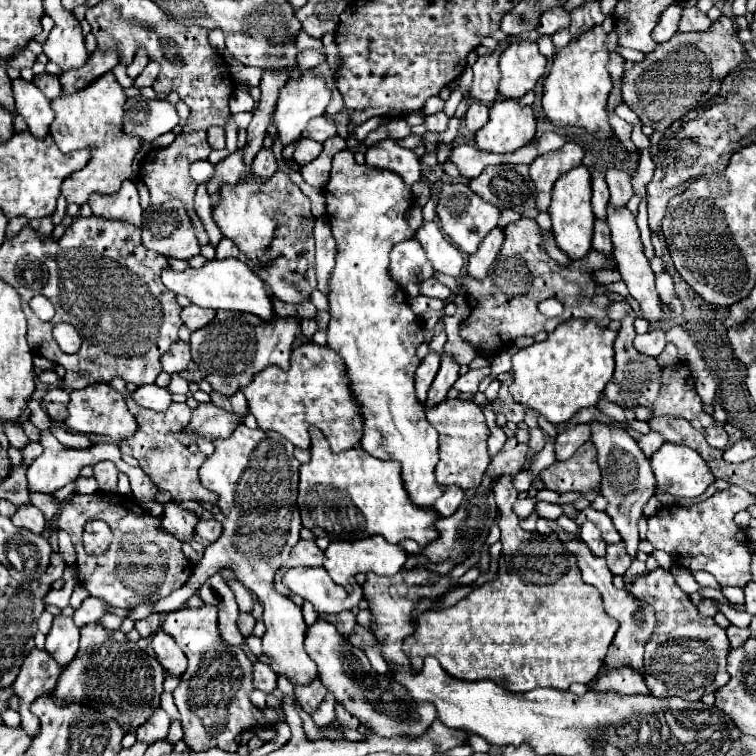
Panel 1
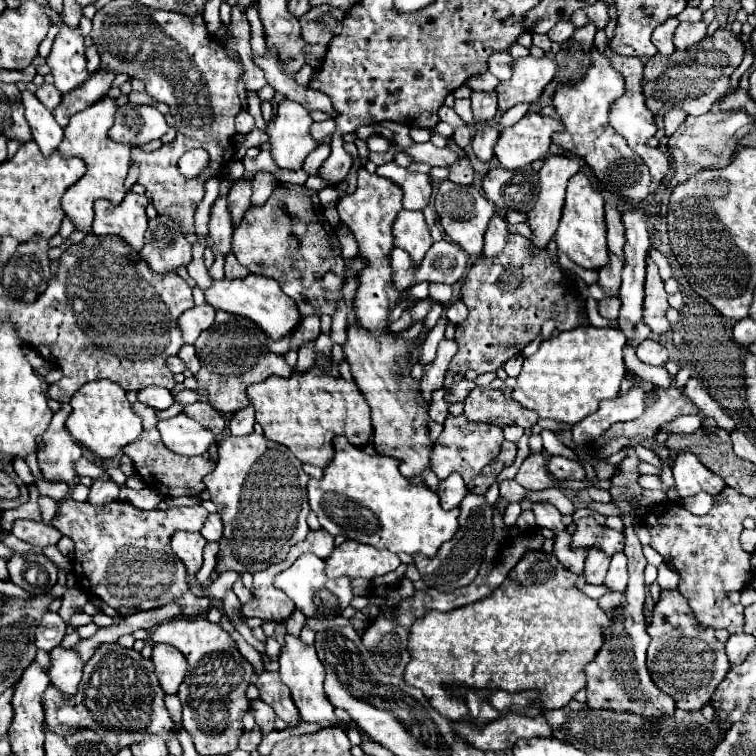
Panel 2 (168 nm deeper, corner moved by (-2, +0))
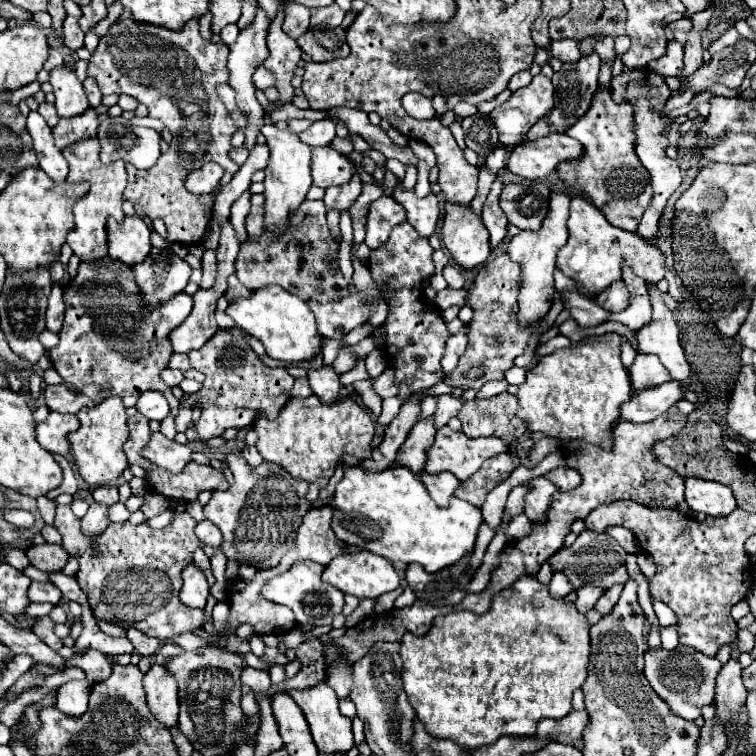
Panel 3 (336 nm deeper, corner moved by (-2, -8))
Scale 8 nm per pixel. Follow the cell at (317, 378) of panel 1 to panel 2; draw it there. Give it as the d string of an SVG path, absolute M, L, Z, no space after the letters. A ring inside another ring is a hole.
M311 367L307 373L289 379L269 377L247 389L255 407L255 419L267 439L285 445L301 461L315 467L327 467L333 459L333 437L343 435L355 447L365 447L373 435L371 409L357 383L333 377L329 371Z

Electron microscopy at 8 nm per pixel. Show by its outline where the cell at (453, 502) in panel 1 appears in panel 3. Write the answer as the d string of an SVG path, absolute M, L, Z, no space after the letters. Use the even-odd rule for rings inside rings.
M423 473L423 475L421 475L421 481L425 483L429 495L433 497L433 501L435 501L439 507L449 507L451 497L455 495L457 487L461 485L461 481L455 479L455 475L451 475L451 473L443 473L443 475Z

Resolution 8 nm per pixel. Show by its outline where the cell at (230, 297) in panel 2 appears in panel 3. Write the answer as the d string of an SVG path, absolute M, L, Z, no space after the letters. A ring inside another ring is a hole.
M267 285L251 293L247 299L235 299L229 303L225 311L241 329L249 335L257 337L271 359L279 361L303 361L311 359L315 351L321 351L321 335L315 327L315 317L307 303L303 303L297 295L291 295L279 285Z

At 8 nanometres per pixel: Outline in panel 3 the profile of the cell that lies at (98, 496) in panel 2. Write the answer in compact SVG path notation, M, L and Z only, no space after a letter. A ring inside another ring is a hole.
M93 501L87 515L81 519L81 523L83 523L83 531L87 531L87 535L97 535L99 531L103 531L109 525L109 505Z

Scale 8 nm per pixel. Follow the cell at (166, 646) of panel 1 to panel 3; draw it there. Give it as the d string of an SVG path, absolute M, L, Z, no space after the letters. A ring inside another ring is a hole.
M153 663L151 669L145 673L143 687L147 693L147 705L155 713L157 719L163 719L167 727L177 723L179 711L179 695L177 695L177 679L167 671L167 667Z

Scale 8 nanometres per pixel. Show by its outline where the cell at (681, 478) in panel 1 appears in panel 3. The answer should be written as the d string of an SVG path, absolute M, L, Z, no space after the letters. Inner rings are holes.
M699 477L685 479L685 501L693 511L701 511L713 517L727 515L737 507L735 497L731 489L727 489L727 485L705 481Z

